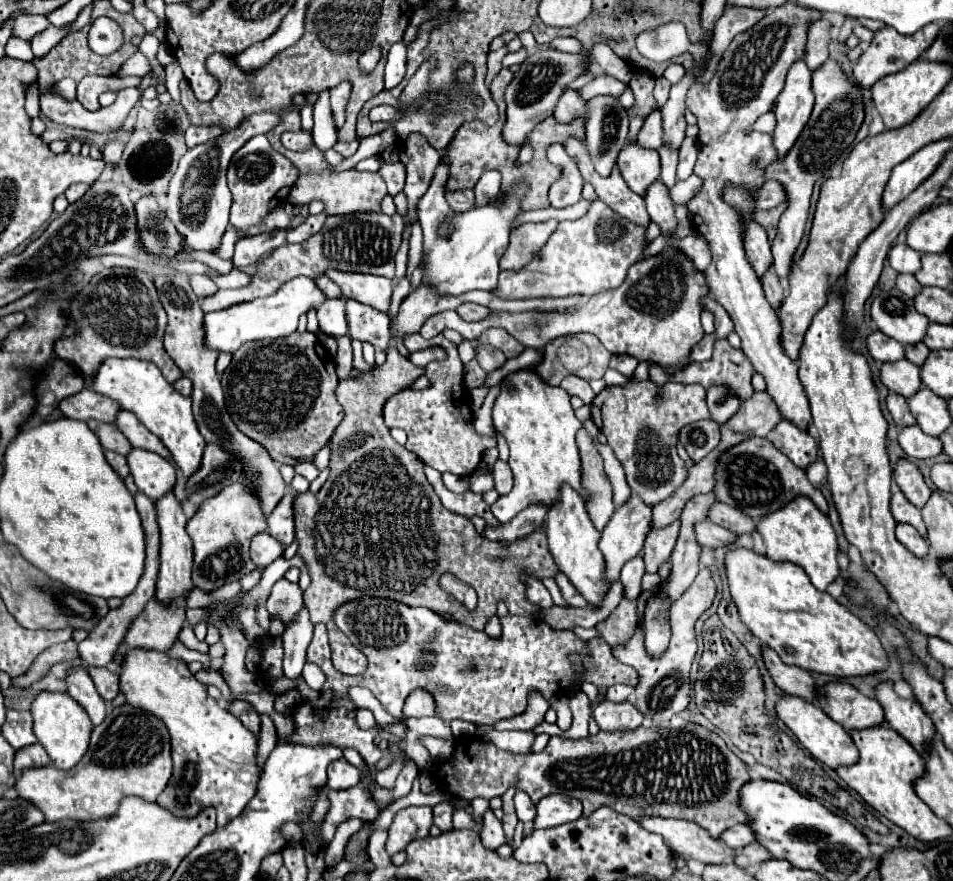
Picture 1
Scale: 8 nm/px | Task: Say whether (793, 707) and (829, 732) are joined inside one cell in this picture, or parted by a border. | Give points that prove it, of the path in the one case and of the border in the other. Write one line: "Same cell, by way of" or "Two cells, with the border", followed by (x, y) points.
Same cell, by way of (822, 727)

